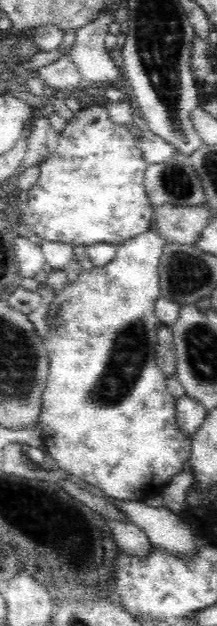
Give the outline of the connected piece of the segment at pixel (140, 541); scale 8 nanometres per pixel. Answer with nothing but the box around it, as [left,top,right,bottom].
[105,517,155,559]

